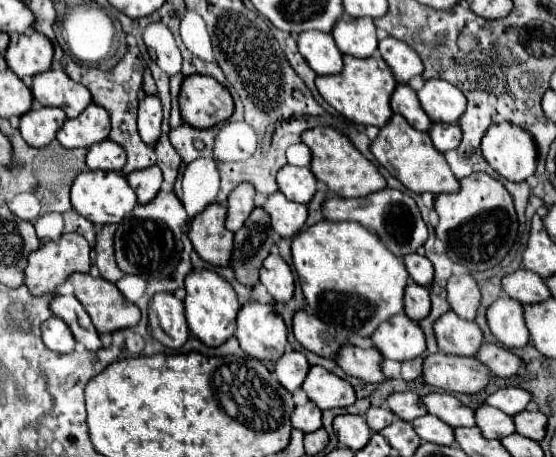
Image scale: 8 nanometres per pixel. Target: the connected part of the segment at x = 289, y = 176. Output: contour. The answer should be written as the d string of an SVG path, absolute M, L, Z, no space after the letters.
M285 165L277 173L277 185L287 199L297 203L309 203L317 191L317 179L309 167Z

